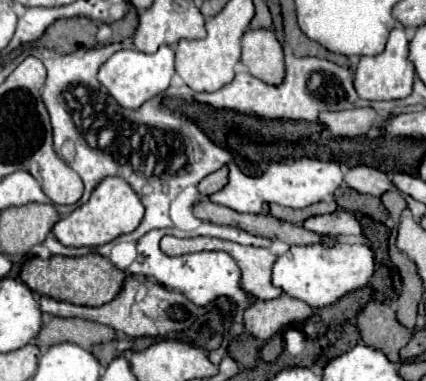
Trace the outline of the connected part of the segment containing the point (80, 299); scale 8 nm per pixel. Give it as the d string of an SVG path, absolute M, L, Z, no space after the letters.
M90 253L84 257L60 257L60 255L50 257L50 259L32 257L24 263L24 267L20 271L20 279L32 291L54 297L58 301L100 307L100 305L112 301L120 293L120 289L126 281L126 273L120 271L118 267L114 267L110 263L110 259L106 259L98 253Z

